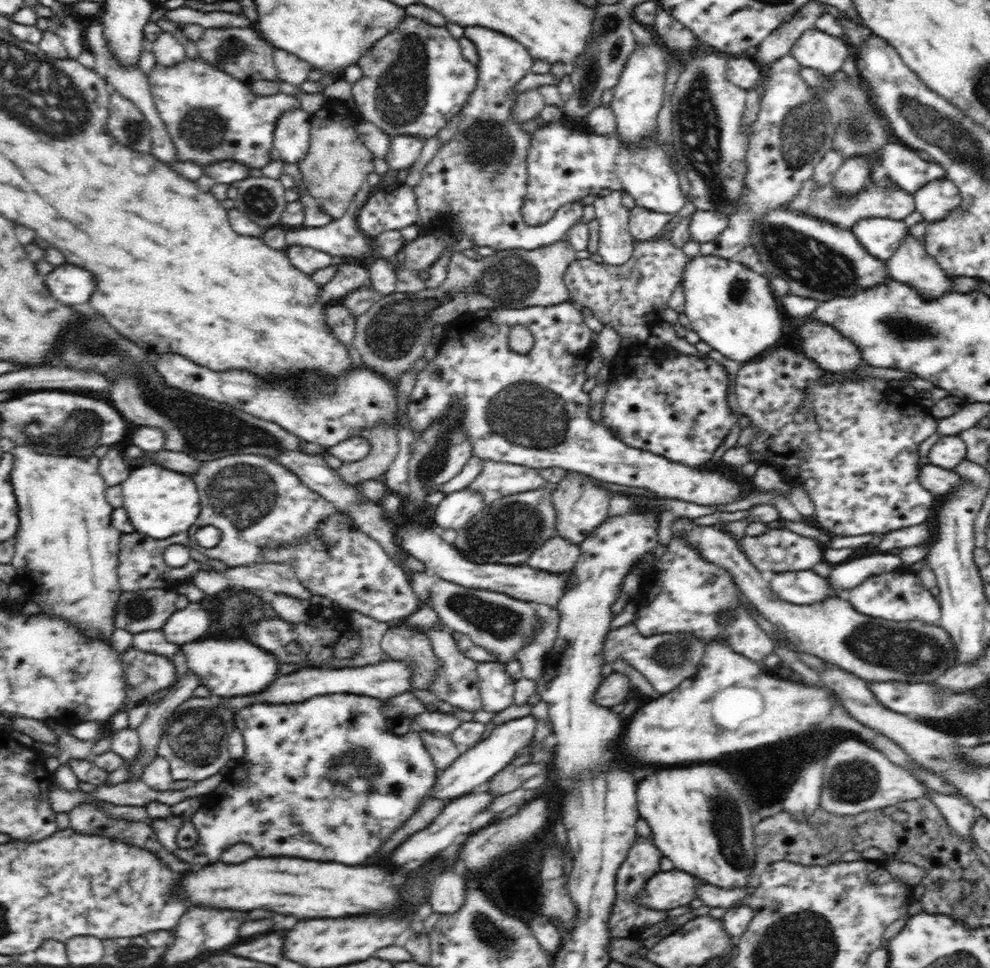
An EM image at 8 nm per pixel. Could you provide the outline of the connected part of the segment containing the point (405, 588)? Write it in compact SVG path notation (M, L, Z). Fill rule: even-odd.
M254 453L245 455L228 455L218 457L216 460L204 461L202 466L198 466L196 472L191 473L189 476L192 477L194 483L196 483L201 503L199 518L186 533L190 537L189 548L199 550L209 559L218 559L219 561L222 561L228 568L240 568L250 566L250 564L268 564L268 562L274 562L275 564L290 564L293 566L294 571L296 571L298 581L311 592L312 596L326 596L326 598L330 598L330 600L339 604L339 606L345 610L356 610L366 616L374 618L374 620L378 620L378 622L386 622L392 625L393 621L405 619L419 609L420 602L414 594L414 591L411 589L408 573L401 566L396 566L395 561L386 551L384 551L384 547L382 547L377 540L363 534L354 525L353 520L350 518L346 519L346 516L342 516L336 507L332 505L332 502L325 500L320 494L313 492L311 488L308 488L300 480L300 477L297 474L294 474L275 460L268 458L268 456L265 457L264 455ZM205 526L214 526L222 533L219 543L212 548L201 547L194 537L197 531Z

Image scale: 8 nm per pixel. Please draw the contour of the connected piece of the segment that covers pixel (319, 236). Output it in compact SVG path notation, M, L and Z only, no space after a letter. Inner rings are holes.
M352 210L326 226L320 228L301 226L289 229L285 235L288 247L304 245L343 258L346 256L363 256L372 259L380 257L374 250L374 238L360 231L356 215Z

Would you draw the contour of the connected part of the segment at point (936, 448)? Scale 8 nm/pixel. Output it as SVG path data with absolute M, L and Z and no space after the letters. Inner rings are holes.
M942 435L929 450L928 460L933 465L953 470L958 464L962 464L967 456L966 443L958 435Z

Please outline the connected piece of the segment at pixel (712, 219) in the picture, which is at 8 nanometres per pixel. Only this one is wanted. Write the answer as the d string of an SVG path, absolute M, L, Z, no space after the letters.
M695 211L689 224L690 238L698 245L714 240L727 227L729 218L720 211Z

